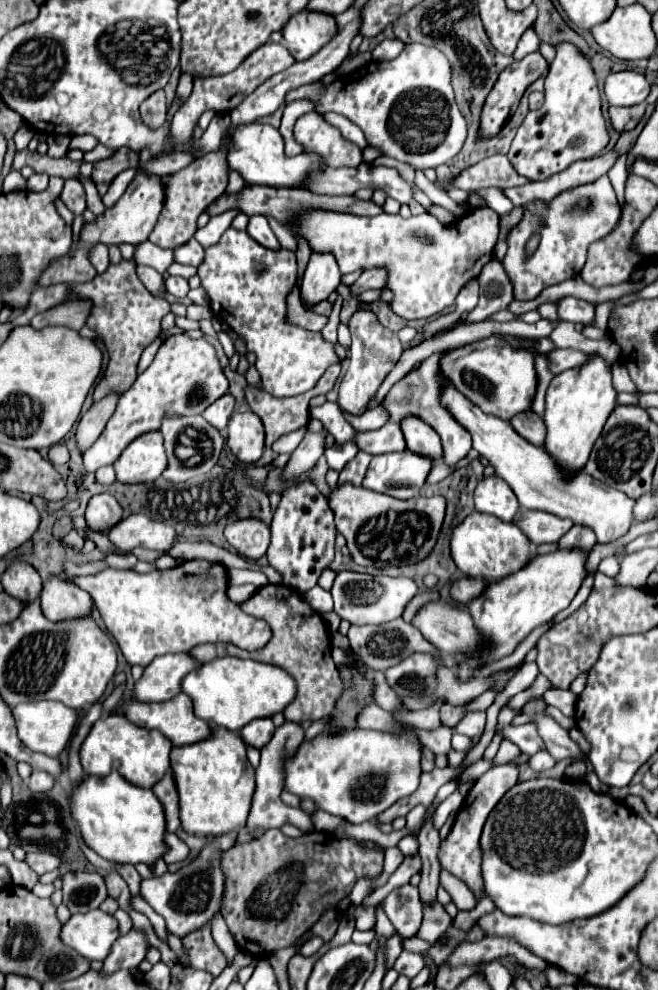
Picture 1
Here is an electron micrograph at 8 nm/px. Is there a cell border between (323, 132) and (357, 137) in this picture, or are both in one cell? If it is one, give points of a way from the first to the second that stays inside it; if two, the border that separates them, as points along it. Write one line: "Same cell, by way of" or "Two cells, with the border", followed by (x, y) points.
Two cells, with the border (322, 114), (323, 119), (326, 119), (327, 123), (339, 129), (345, 139), (352, 141), (362, 150)

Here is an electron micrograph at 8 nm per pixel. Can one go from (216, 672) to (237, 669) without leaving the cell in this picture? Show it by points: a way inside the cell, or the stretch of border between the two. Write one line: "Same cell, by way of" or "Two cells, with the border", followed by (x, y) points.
Same cell, by way of (230, 685)

